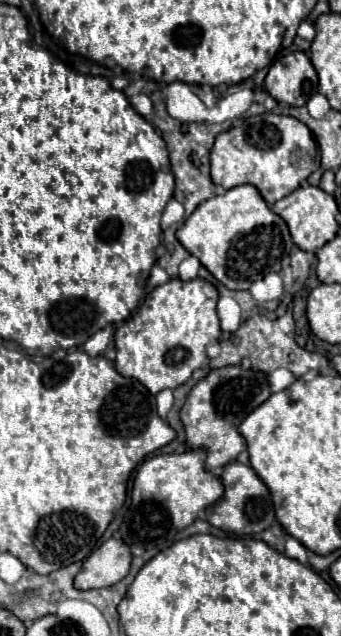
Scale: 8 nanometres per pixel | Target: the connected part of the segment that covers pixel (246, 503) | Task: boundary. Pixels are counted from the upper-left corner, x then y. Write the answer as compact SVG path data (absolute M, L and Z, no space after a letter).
M232 462L224 468L220 478L224 484L224 494L218 502L214 502L212 506L206 508L206 518L212 526L216 526L220 530L230 530L236 534L258 534L272 526L272 522L276 520L272 496L252 466Z

